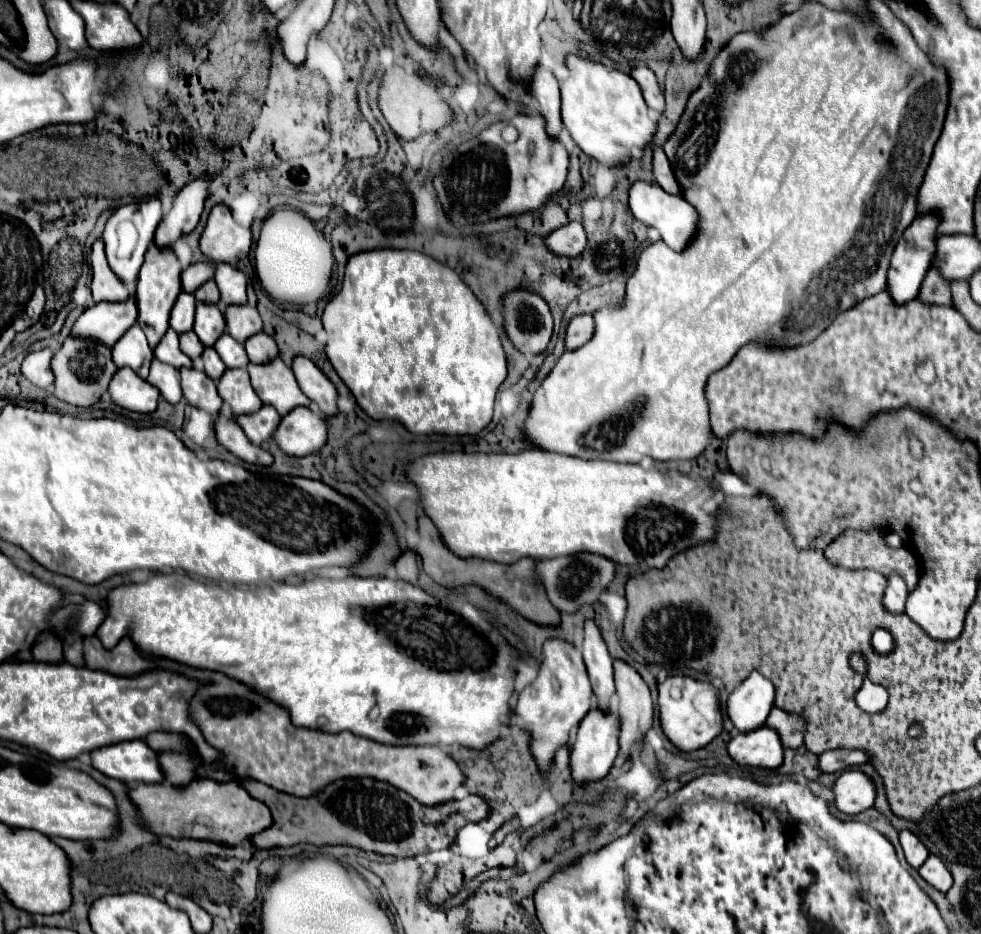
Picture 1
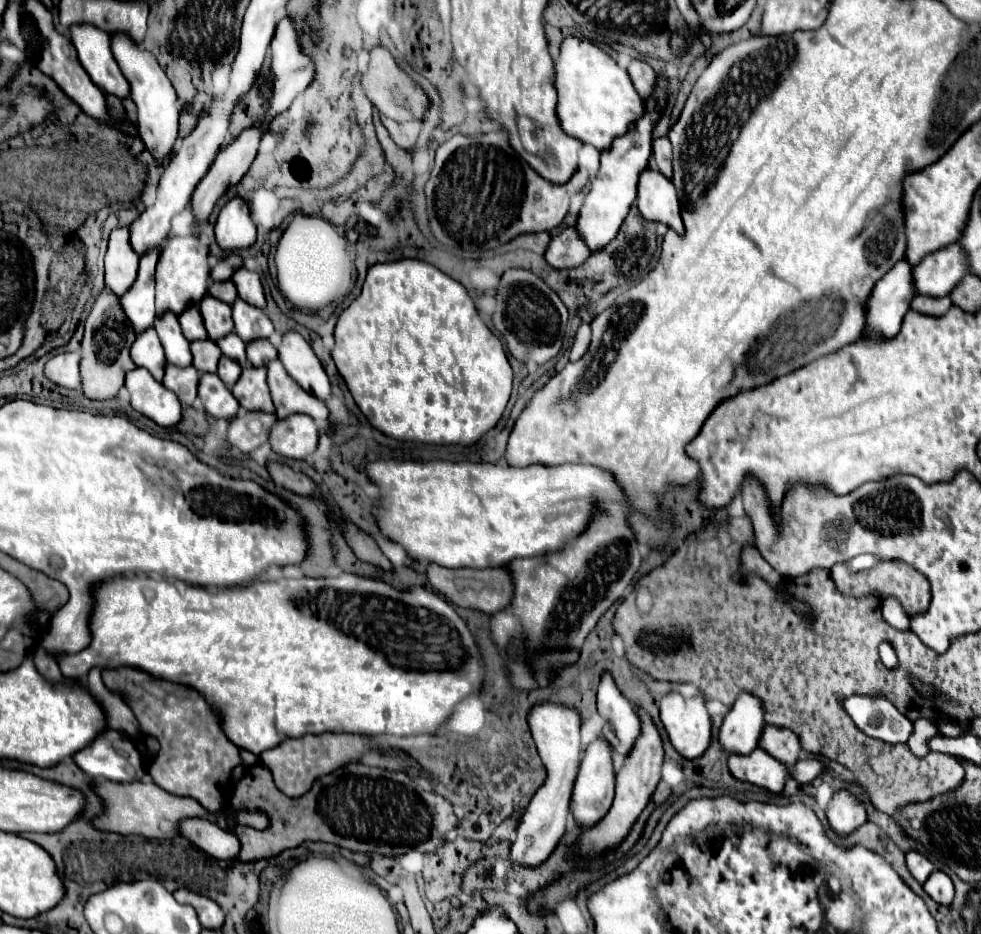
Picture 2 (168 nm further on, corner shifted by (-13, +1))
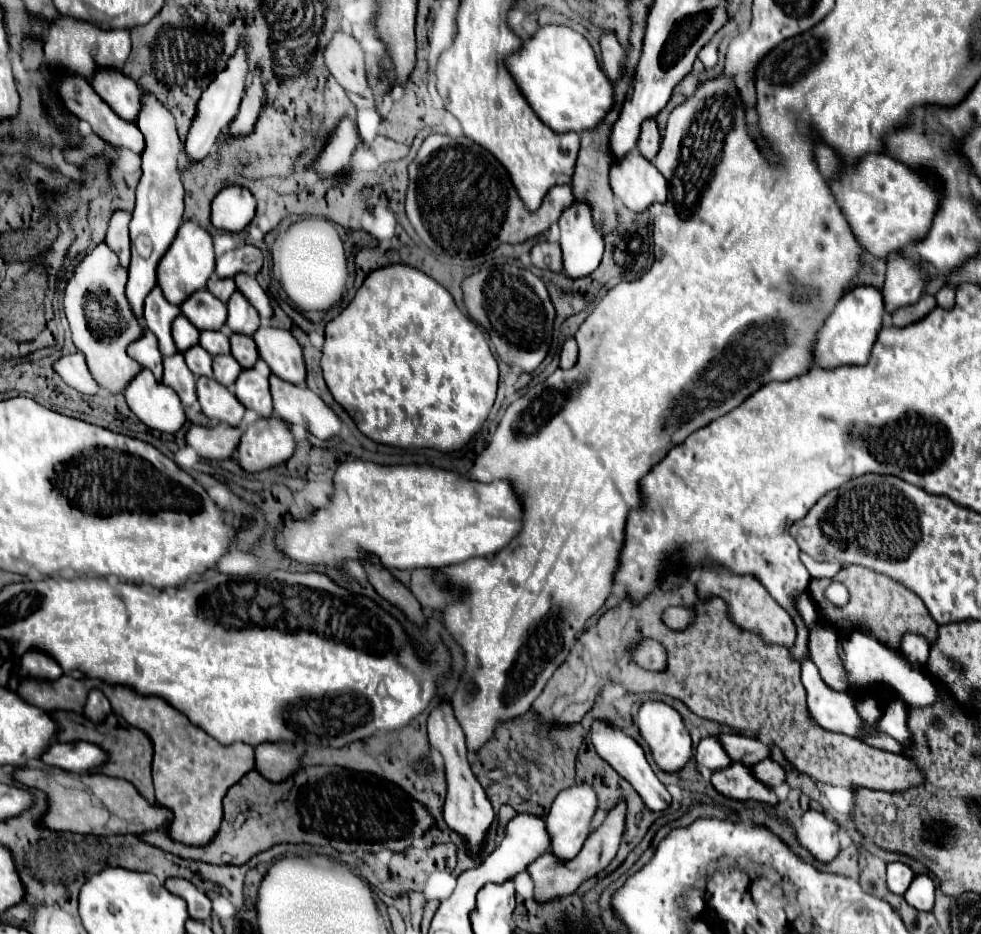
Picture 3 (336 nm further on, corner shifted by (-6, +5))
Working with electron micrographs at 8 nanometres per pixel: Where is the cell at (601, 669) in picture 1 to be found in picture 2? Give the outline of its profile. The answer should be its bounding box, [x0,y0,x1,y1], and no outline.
[598,671,640,755]

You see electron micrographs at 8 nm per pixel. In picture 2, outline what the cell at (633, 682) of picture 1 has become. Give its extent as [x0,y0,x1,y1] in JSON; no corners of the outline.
[576,705,664,855]

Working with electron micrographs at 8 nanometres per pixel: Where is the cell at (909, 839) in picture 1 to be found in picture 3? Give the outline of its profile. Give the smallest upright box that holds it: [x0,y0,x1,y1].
[887,863,913,895]

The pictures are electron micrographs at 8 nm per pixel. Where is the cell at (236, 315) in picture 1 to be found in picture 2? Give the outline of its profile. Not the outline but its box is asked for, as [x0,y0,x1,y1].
[232,299,274,343]

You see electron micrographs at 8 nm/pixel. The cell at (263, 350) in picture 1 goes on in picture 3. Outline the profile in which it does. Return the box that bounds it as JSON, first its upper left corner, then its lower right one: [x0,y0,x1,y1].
[229,333,259,369]

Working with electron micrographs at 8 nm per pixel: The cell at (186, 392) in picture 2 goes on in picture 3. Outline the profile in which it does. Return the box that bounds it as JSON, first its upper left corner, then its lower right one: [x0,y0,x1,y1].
[163,353,197,407]

